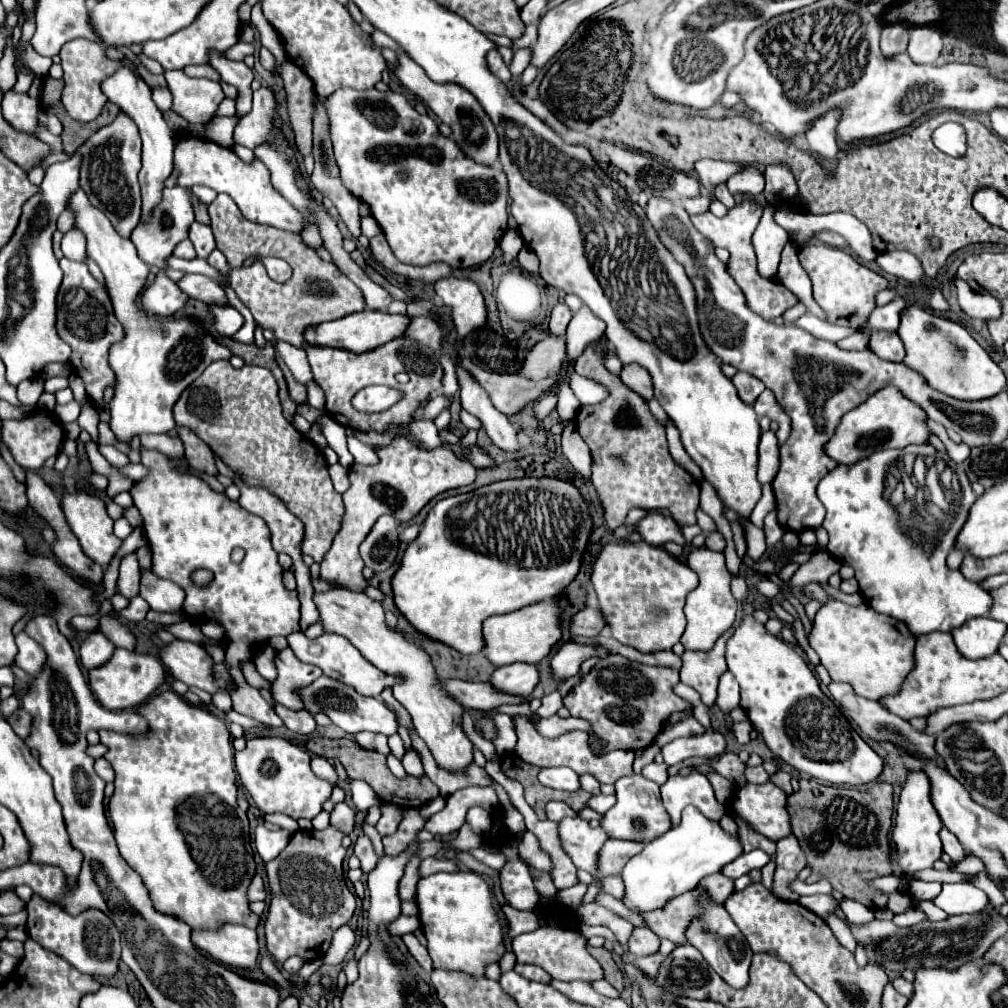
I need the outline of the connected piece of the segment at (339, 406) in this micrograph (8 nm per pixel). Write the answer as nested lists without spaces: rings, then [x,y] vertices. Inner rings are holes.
[[[399,339],[399,341],[389,341],[389,345],[381,345],[377,349],[365,351],[365,353],[351,353],[347,349],[333,349],[333,347],[319,347],[319,345],[307,345],[307,359],[311,365],[313,379],[317,385],[325,391],[327,397],[327,413],[339,421],[345,427],[353,427],[357,431],[375,431],[383,433],[389,427],[397,427],[401,435],[409,433],[409,425],[417,419],[421,419],[419,407],[423,401],[429,399],[429,395],[437,389],[441,389],[441,379],[443,379],[443,367],[439,363],[439,355],[433,353],[431,347],[421,345],[413,339]],[[407,371],[411,375],[409,387],[403,387],[395,375]],[[367,385],[389,385],[405,393],[405,397],[393,405],[391,409],[383,413],[359,413],[351,405],[351,397],[361,391]]]

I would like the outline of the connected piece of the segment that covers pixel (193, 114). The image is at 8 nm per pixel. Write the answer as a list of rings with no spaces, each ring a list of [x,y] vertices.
[[[165,71],[165,79],[173,93],[171,111],[189,123],[207,123],[213,119],[225,97],[221,85],[211,79],[191,79],[183,71]]]

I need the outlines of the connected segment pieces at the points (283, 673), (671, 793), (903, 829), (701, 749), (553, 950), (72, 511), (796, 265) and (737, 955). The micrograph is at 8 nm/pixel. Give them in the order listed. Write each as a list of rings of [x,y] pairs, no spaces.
[[[287,647],[275,653],[273,659],[275,667],[277,667],[277,679],[271,681],[271,693],[273,699],[289,709],[301,709],[301,699],[293,697],[293,689],[299,689],[301,685],[309,685],[311,681],[315,681],[317,677],[321,677],[321,669],[303,663],[295,657],[295,653]]]
[[[697,771],[685,777],[669,777],[669,781],[661,785],[661,799],[667,813],[671,815],[673,825],[677,825],[681,811],[687,805],[697,805],[701,813],[705,813],[705,817],[713,817],[715,821],[719,821],[725,815],[725,805],[721,805],[715,799],[709,779]]]
[[[909,771],[907,781],[901,789],[899,803],[897,803],[897,819],[893,829],[893,841],[895,841],[895,857],[901,873],[911,873],[919,869],[933,867],[933,863],[941,857],[943,845],[939,839],[941,819],[937,809],[931,803],[931,787],[927,773],[921,771]]]
[[[705,731],[703,735],[673,739],[662,747],[661,753],[667,765],[677,765],[679,761],[692,757],[719,757],[725,751],[725,737],[715,731]]]
[[[547,925],[547,927],[539,927],[531,933],[517,935],[513,939],[513,953],[516,955],[517,963],[537,965],[537,967],[545,969],[553,979],[559,979],[559,981],[603,979],[603,967],[587,953],[587,939],[579,931],[573,931],[573,929]]]
[[[77,489],[75,493],[65,493],[61,497],[61,509],[67,517],[67,523],[75,537],[81,543],[81,549],[85,555],[89,555],[93,561],[97,561],[103,569],[107,569],[111,557],[121,547],[121,541],[113,533],[113,519],[105,511],[105,501],[99,495],[91,495],[85,489]]]
[[[789,241],[783,247],[781,263],[779,263],[779,271],[777,271],[777,281],[781,281],[787,289],[797,293],[801,303],[805,303],[805,307],[811,313],[815,313],[819,319],[825,319],[825,313],[811,297],[811,279],[797,259],[797,245],[793,245],[793,241]]]
[[[701,901],[701,907],[705,909],[705,915],[697,921],[693,921],[687,929],[687,939],[693,947],[701,951],[705,961],[735,989],[743,989],[749,983],[749,965],[753,951],[749,943],[745,941],[743,933],[737,929],[729,913],[721,905],[709,905],[709,901]]]

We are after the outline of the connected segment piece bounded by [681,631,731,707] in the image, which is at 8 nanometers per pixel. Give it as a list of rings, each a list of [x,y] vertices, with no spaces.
[[[727,631],[717,645],[705,653],[705,651],[685,651],[683,653],[683,667],[681,667],[681,683],[693,687],[699,695],[701,701],[707,707],[713,707],[717,699],[717,683],[723,671],[727,669],[725,663],[725,643],[731,631]]]

